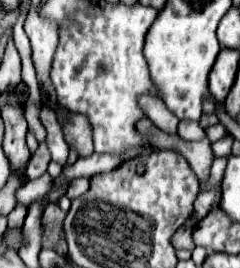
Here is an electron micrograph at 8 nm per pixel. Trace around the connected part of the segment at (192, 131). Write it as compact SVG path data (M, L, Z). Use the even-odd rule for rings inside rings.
M180 121L178 125L178 135L184 139L184 141L200 141L206 137L206 133L200 129L198 123L194 121Z

